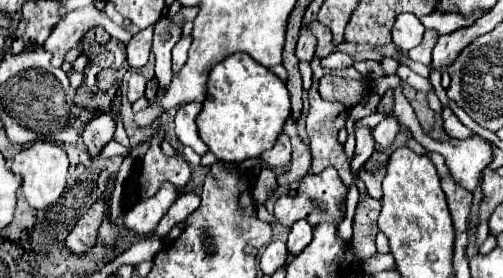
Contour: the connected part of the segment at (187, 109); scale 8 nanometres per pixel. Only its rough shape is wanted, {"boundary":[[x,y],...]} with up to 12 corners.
{"boundary":[[197,101],[181,105],[175,115],[175,135],[199,155],[209,149],[201,141],[195,117]]}

